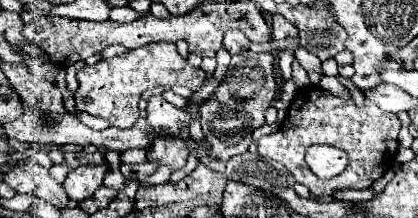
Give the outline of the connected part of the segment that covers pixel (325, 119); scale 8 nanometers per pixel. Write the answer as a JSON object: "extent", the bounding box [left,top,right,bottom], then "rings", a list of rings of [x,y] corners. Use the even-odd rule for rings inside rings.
{"extent":[259,87,401,197],"rings":[[[303,87],[293,103],[287,109],[287,119],[281,123],[279,131],[273,135],[265,135],[259,139],[259,153],[267,155],[279,163],[283,163],[297,183],[309,187],[309,191],[315,197],[333,195],[337,190],[365,189],[371,187],[393,163],[397,153],[397,133],[401,127],[401,121],[395,113],[385,113],[377,105],[367,103],[367,111],[357,109],[355,103],[347,105],[339,97],[333,97],[329,93],[323,93],[317,87]],[[315,143],[325,143],[339,147],[347,151],[349,164],[338,176],[331,179],[317,179],[313,171],[309,171],[305,163],[305,151],[307,147]]]}

